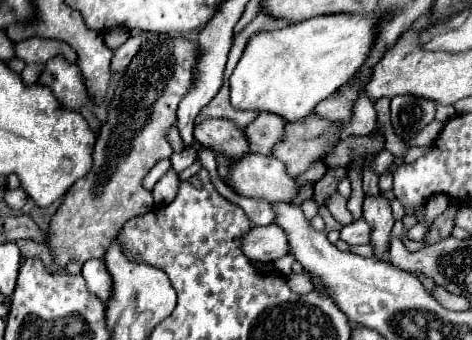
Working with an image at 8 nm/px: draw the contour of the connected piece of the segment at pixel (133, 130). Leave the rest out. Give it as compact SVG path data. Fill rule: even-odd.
M161 36L161 38L151 38L147 44L143 44L141 52L125 68L125 76L121 78L121 82L117 82L115 94L107 108L107 122L103 124L95 144L93 168L85 178L75 182L75 186L65 194L63 204L57 208L55 216L51 218L47 246L55 266L65 268L73 260L83 264L89 258L101 258L115 240L115 236L119 234L121 226L129 218L145 214L149 208L153 208L151 192L145 190L141 182L157 160L171 156L171 146L167 144L165 134L175 124L177 106L193 84L195 62L197 62L197 46L191 40L185 40L183 36L177 38Z

